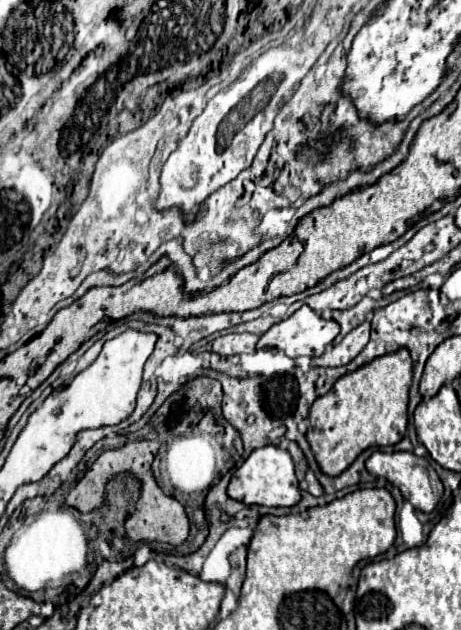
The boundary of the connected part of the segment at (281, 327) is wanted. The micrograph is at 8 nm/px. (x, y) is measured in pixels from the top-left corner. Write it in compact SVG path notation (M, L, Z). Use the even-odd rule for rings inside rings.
M304 304L292 316L274 324L266 334L262 334L258 348L276 346L290 358L320 356L324 348L338 336L338 332L338 322L324 320L316 310Z

